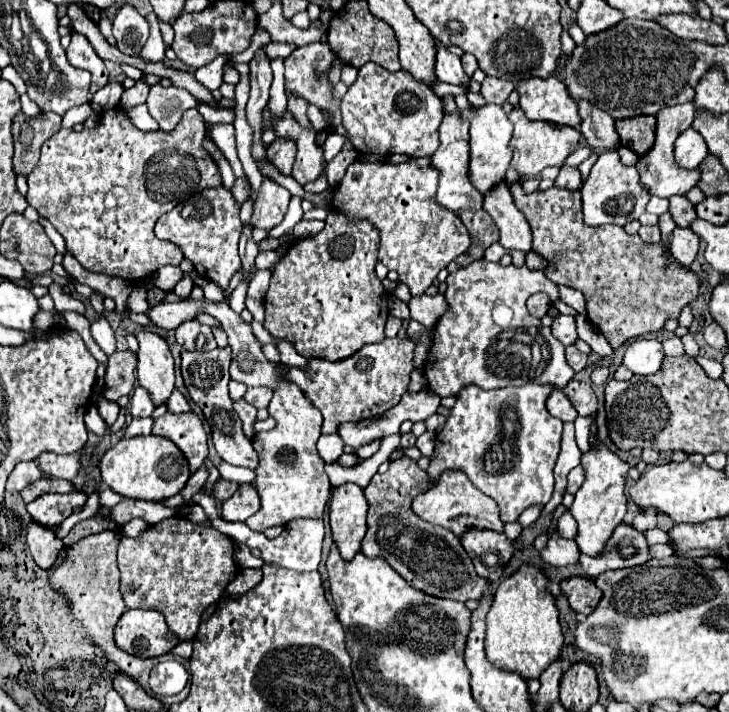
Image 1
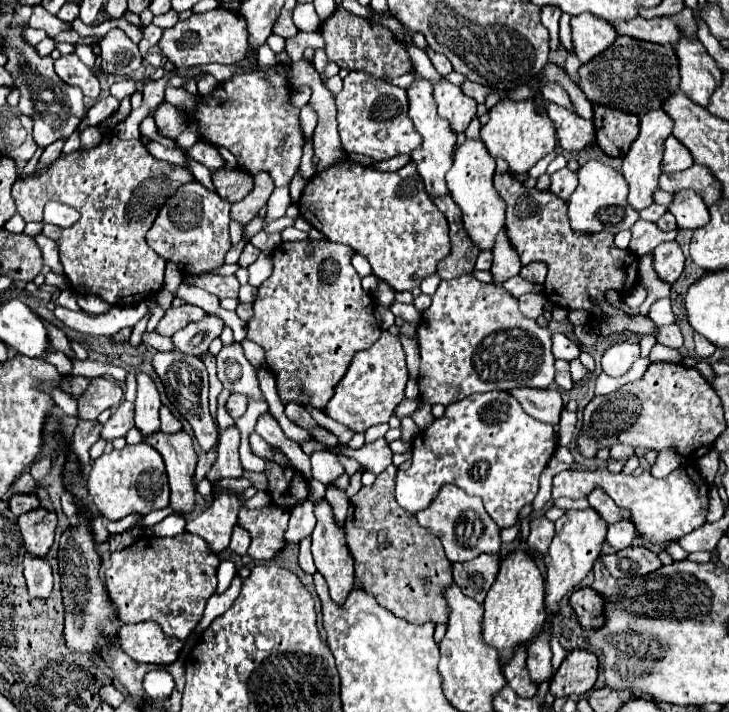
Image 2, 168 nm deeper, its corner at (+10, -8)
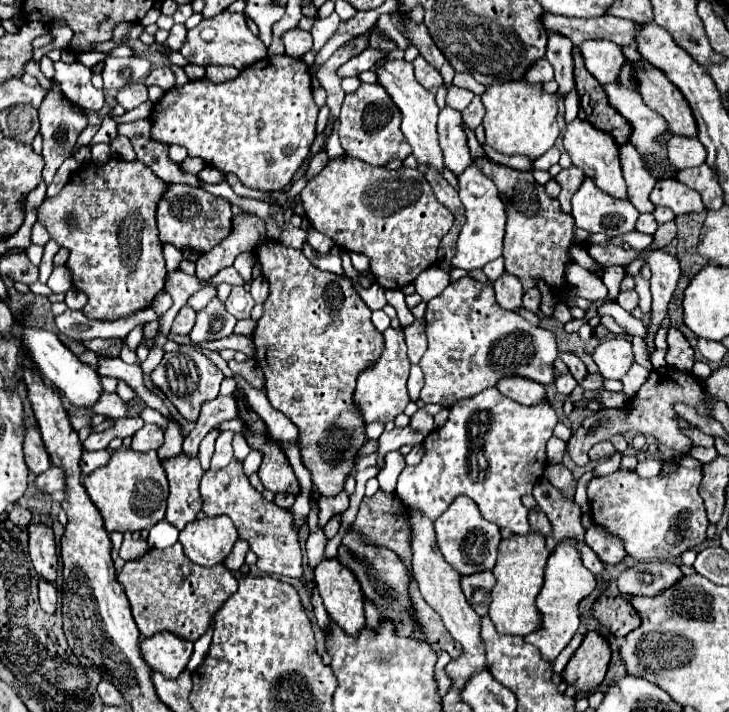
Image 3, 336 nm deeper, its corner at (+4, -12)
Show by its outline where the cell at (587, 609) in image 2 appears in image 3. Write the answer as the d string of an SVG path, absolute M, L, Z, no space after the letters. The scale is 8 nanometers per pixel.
M601 596L593 606L593 614L615 636L627 636L641 624L641 618L631 606L631 602L621 596L617 598Z

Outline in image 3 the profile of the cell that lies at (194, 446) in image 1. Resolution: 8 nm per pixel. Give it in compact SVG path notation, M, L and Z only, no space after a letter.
M179 454L175 456L175 460L167 460L165 474L169 480L165 520L177 530L183 530L189 522L195 520L197 512L201 510L199 482L203 476L203 468L197 458Z

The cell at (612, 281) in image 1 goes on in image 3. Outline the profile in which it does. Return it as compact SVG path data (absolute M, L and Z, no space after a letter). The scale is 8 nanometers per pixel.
M487 156L477 158L475 164L479 170L491 178L499 190L499 198L505 204L507 212L507 228L505 228L505 268L509 274L517 278L533 278L543 280L553 288L565 288L565 264L571 262L571 246L575 220L565 214L557 200L549 198L545 188L535 182L531 172L513 170L509 166L501 166L491 162Z

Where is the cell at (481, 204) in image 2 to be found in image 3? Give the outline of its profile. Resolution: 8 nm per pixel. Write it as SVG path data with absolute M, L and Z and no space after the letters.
M473 164L459 176L459 198L465 206L465 224L459 232L459 240L455 246L455 256L451 258L451 268L463 268L463 270L473 270L473 268L483 268L487 262L495 260L503 252L503 236L505 236L505 206L499 200L495 184L479 172Z

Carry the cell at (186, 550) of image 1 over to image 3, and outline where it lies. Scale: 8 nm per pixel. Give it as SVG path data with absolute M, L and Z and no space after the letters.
M179 542L165 550L151 548L141 558L125 562L117 580L125 588L141 638L167 630L189 642L199 640L207 632L215 612L237 588L237 580L223 568L223 564L215 568L199 568L183 556Z

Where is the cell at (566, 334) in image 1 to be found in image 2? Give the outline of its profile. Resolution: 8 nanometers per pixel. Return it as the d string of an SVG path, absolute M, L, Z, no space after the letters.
M553 334L553 356L571 362L579 356L579 348L565 334Z

